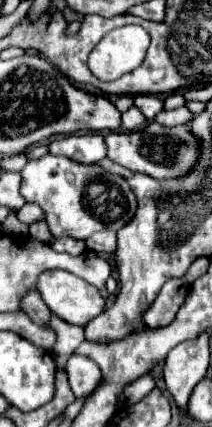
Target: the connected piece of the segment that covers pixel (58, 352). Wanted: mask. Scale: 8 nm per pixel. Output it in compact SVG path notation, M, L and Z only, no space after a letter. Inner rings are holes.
M52 314L50 318L50 326L56 329L58 333L58 343L52 349L54 361L58 365L58 369L64 369L64 363L68 359L68 355L86 339L84 337L84 329L82 327L74 327L72 323L64 323L58 319L58 315Z

